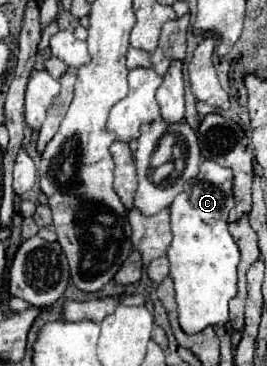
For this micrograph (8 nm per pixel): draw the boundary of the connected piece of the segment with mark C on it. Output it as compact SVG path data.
M204 160L200 164L198 176L194 180L188 180L184 184L184 190L170 204L170 224L172 224L174 240L168 246L168 260L170 260L170 274L174 278L178 318L180 318L180 326L186 334L196 334L196 332L204 330L206 326L226 324L228 322L228 302L238 294L236 266L240 262L240 250L228 232L228 220L226 220L228 210L234 206L232 184L234 184L232 170L220 166L212 160Z

